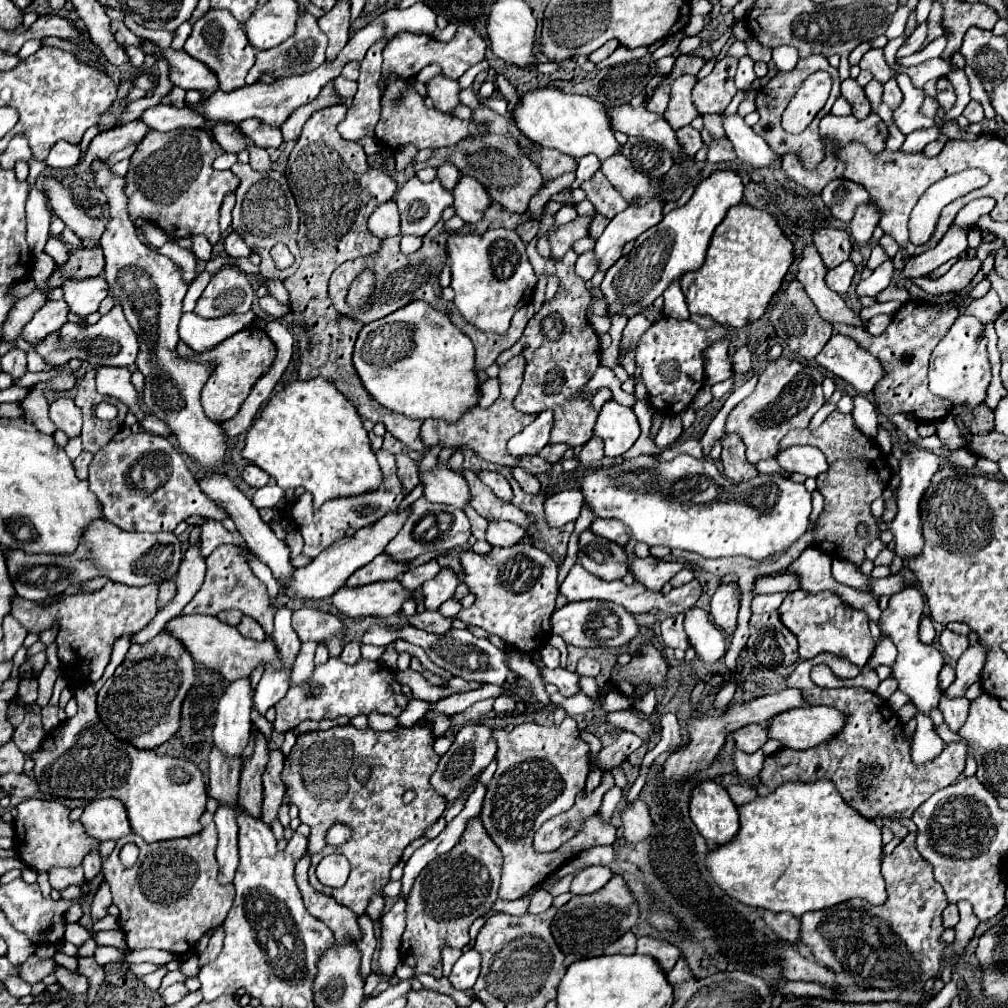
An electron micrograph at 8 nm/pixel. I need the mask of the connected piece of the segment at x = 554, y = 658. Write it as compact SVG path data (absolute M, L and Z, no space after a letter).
M545 644L543 648L541 648L541 660L545 662L545 666L547 668L559 668L559 650L557 648L553 648L551 644Z

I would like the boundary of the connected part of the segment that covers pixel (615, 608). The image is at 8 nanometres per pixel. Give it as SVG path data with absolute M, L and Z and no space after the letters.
M581 600L581 602L569 602L561 610L557 610L551 616L551 630L553 634L559 634L567 644L579 646L579 648L617 648L623 644L629 644L631 638L639 634L639 624L633 614L625 612L619 604L605 602L605 600Z

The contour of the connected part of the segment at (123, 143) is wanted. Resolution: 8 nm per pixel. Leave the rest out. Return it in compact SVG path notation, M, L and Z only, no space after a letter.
M143 120L127 122L125 128L117 128L117 132L103 132L99 136L95 136L95 140L91 142L85 162L73 166L71 170L89 172L89 160L93 156L113 156L113 164L119 160L125 160L135 152L137 144L145 138L147 132L149 132L149 128Z

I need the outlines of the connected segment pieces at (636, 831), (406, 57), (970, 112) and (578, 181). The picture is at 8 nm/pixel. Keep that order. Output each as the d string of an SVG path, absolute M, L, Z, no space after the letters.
M637 798L633 802L625 802L623 808L619 810L621 818L621 830L623 838L627 842L637 842L649 836L649 828L653 828L653 822L649 820L649 808Z
M459 24L459 28L457 28L457 32L455 32L455 36L453 36L451 42L437 42L431 36L419 36L419 34L411 34L411 32L399 32L385 46L383 76L393 72L393 74L397 74L401 78L411 78L421 68L425 68L427 64L435 62L435 64L441 66L441 70L443 70L445 76L457 80L467 68L471 68L473 64L477 64L477 62L481 62L485 58L485 48L487 48L485 40L479 34L475 34L473 26L469 26L469 24Z
M975 100L969 102L969 106L963 110L963 116L969 120L969 122L981 122L985 116L983 116L983 106Z
M589 154L587 156L584 156L578 160L578 168L576 171L576 179L572 183L571 186L569 186L569 190L575 190L581 186L581 184L589 180L593 174L600 169L601 162L598 159L597 156L594 154Z

